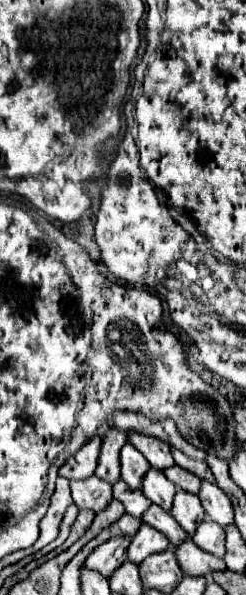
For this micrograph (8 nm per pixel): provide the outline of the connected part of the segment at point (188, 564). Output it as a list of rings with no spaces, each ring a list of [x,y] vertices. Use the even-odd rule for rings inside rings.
[[[187,535],[187,539],[183,543],[179,543],[179,551],[175,551],[175,557],[179,561],[179,567],[187,575],[205,575],[205,577],[209,577],[213,571],[225,569],[223,559],[195,547],[191,535]]]

